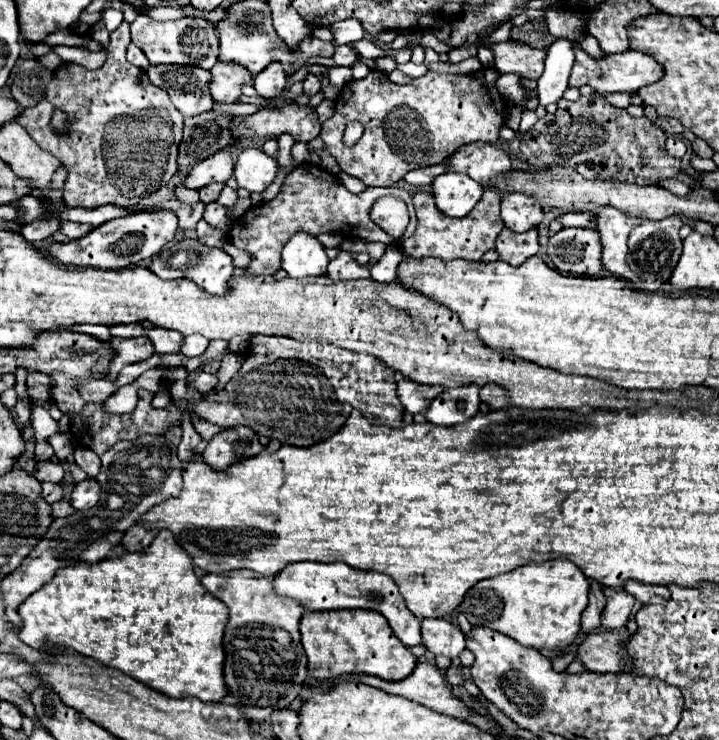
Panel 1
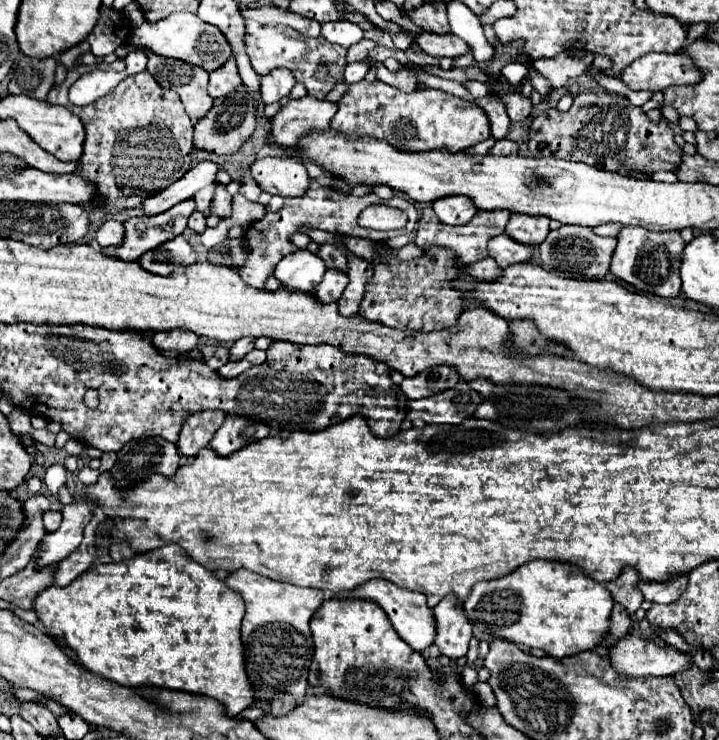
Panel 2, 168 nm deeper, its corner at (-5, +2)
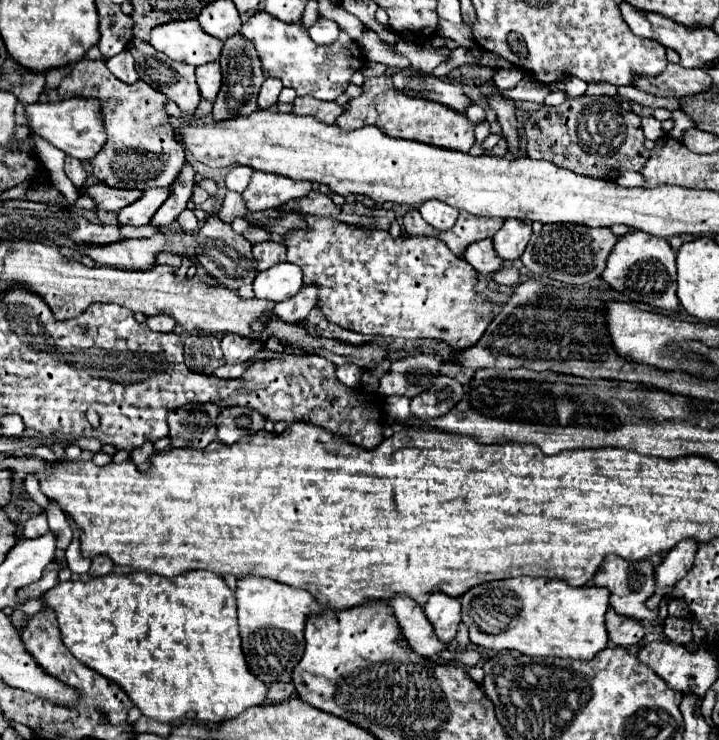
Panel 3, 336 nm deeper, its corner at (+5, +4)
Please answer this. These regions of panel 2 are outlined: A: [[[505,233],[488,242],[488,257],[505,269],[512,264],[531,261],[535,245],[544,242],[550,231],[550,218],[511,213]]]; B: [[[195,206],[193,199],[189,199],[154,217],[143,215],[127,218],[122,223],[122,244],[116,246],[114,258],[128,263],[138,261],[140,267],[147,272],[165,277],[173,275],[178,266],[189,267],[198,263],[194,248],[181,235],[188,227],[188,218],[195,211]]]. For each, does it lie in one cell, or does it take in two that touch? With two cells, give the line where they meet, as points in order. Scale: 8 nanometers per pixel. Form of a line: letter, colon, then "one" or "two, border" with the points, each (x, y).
A: two, border (505, 233), (524, 244), (534, 245)
B: two, border (180, 235), (150, 249), (138, 260)

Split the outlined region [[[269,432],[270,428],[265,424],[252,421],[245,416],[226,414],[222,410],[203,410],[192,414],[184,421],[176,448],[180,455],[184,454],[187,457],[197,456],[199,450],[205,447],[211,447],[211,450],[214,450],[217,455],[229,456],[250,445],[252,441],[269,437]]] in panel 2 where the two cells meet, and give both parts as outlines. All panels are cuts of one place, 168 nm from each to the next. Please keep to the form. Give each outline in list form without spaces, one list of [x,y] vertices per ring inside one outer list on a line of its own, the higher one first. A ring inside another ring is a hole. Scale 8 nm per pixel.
[[[203,410],[189,416],[176,443],[180,455],[195,457],[199,450],[208,447],[217,429],[223,425],[225,415],[222,410]]]
[[[226,414],[223,425],[217,429],[208,447],[217,455],[229,456],[250,445],[252,441],[269,437],[269,432],[270,428],[263,423],[252,421],[245,416]]]

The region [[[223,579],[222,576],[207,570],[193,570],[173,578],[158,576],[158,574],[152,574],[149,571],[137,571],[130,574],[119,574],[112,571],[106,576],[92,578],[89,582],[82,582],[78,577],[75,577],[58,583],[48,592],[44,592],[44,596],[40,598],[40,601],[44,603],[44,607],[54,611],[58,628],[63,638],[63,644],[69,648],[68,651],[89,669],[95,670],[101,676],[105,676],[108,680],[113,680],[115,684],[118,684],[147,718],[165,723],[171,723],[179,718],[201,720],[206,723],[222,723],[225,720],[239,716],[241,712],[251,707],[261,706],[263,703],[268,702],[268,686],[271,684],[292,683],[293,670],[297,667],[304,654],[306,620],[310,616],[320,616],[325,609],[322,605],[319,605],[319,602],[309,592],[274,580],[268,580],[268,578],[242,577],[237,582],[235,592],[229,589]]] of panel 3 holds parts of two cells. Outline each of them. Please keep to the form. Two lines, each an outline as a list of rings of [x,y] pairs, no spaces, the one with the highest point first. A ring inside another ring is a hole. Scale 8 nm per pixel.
[[[193,570],[173,578],[158,576],[158,574],[152,574],[149,571],[137,571],[130,574],[119,574],[112,571],[106,576],[92,578],[89,582],[82,582],[78,577],[75,577],[58,583],[48,592],[44,592],[44,596],[40,598],[40,601],[44,603],[44,607],[54,611],[63,644],[69,648],[68,651],[89,669],[95,670],[101,676],[105,676],[108,680],[113,680],[115,684],[118,684],[147,718],[165,723],[171,723],[179,718],[201,720],[206,723],[222,723],[225,720],[239,716],[241,712],[251,707],[261,706],[268,702],[267,694],[269,690],[267,685],[249,671],[242,649],[235,593],[229,589],[223,579],[222,576],[207,570]]]
[[[246,576],[239,579],[234,593],[242,649],[249,671],[267,687],[273,683],[292,683],[293,670],[304,654],[306,620],[310,616],[320,616],[325,608],[319,605],[319,602],[309,592],[303,591],[301,588],[293,588],[293,586],[256,576]]]

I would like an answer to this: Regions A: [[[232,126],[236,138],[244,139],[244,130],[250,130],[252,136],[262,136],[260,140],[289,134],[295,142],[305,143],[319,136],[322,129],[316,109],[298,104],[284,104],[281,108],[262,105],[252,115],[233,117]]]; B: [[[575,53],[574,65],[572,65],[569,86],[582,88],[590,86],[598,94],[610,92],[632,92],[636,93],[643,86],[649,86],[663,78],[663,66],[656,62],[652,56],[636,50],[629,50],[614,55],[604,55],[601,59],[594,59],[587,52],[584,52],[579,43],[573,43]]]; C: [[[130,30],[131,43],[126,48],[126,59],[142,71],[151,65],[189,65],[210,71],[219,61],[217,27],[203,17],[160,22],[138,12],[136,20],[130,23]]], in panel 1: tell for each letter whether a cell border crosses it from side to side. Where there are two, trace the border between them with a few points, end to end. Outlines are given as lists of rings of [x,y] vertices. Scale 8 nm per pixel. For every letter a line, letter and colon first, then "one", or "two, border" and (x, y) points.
A: one
B: one
C: two, border (131, 43), (141, 50), (150, 65)

